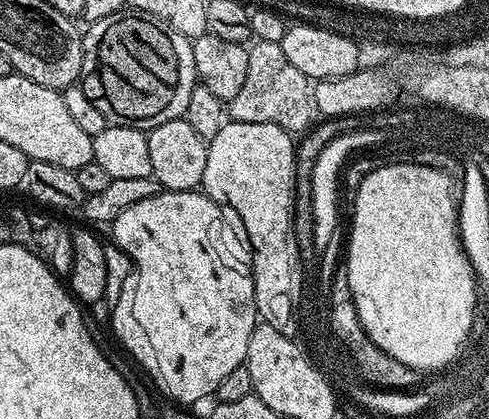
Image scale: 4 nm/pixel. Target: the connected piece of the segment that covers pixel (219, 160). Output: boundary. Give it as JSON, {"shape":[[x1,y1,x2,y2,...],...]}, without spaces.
{"shape":[[229,120,215,137,208,139,207,145,207,168,203,168,200,189,239,227,247,243,258,319,266,326,288,331,294,325,297,262,301,259,293,235,293,197,299,185,295,176,294,135,275,124]]}

